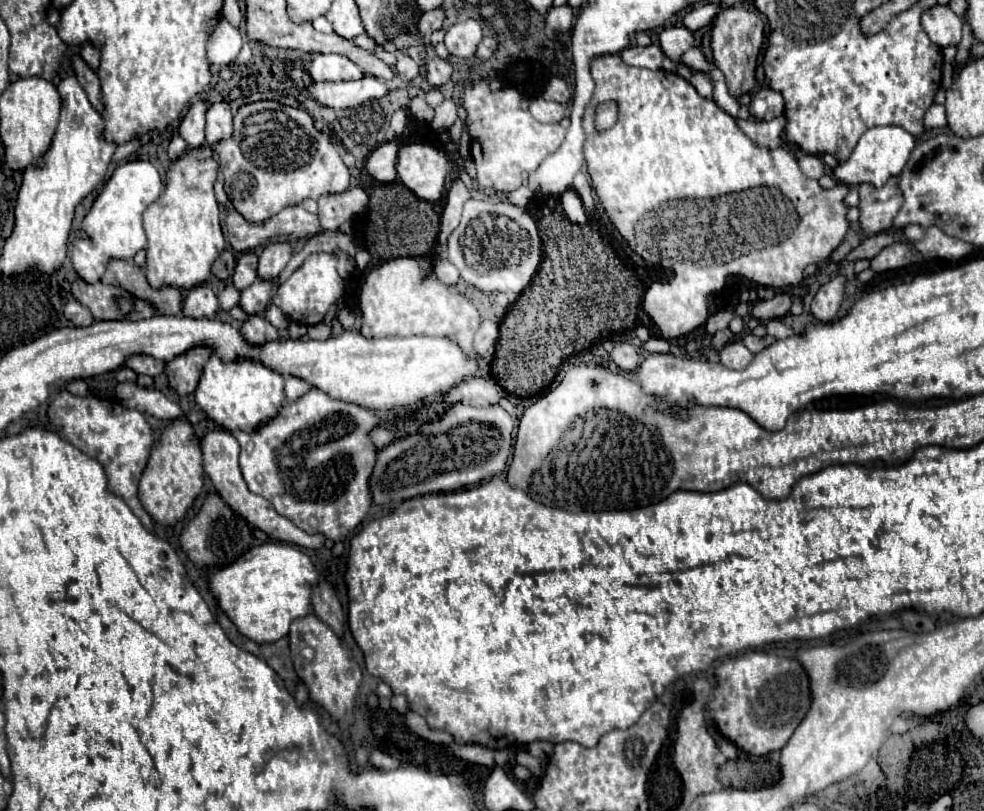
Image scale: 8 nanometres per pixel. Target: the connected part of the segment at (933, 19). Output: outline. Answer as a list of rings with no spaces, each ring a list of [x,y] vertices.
[[[935,5],[921,15],[923,31],[929,35],[929,39],[939,47],[959,45],[961,41],[961,29],[963,19],[957,17],[947,5]]]

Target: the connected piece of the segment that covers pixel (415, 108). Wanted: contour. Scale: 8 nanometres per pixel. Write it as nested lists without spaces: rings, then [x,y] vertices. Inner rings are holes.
[[[423,94],[411,100],[410,113],[416,118],[426,122],[431,122],[435,115],[434,109],[426,102]]]

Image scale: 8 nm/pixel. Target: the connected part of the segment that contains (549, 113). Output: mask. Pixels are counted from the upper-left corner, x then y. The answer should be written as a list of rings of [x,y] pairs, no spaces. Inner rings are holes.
[[[535,99],[535,101],[531,101],[529,111],[541,123],[559,123],[567,115],[567,109],[561,103],[547,101],[547,99]]]

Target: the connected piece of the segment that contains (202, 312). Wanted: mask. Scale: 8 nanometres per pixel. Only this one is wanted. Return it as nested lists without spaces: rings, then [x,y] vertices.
[[[199,285],[199,287],[189,289],[185,303],[183,303],[183,315],[185,317],[213,319],[217,315],[217,311],[219,311],[219,303],[217,303],[213,289],[209,289],[207,285]]]

